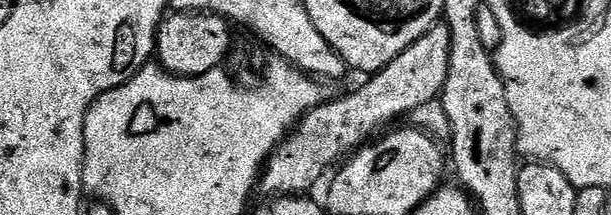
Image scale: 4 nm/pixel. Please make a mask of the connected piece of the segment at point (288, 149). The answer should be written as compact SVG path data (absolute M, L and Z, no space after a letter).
M440 23L429 27L417 43L413 43L393 63L389 63L378 73L370 74L367 81L360 89L355 89L352 93L344 95L340 101L324 103L318 109L312 109L306 113L303 120L287 134L282 145L275 150L267 159L266 166L261 174L261 189L267 195L303 195L322 179L327 173L327 168L342 155L346 149L354 150L364 143L370 142L379 132L378 129L386 130L390 121L395 121L398 117L413 115L423 105L428 105L430 101L436 100L442 94L447 76L449 75L449 51L451 50L451 32L446 23Z

